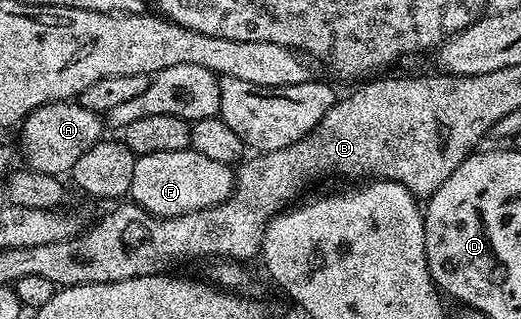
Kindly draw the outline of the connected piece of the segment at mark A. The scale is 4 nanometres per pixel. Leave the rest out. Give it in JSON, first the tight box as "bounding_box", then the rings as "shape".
{"bounding_box":[19,100,103,177],"shape":[[[76,100],[47,103],[35,111],[31,111],[19,126],[21,132],[21,153],[25,156],[24,164],[30,169],[46,173],[52,177],[68,174],[79,163],[79,155],[87,151],[96,141],[102,140],[103,121],[98,114],[87,111]]]}

